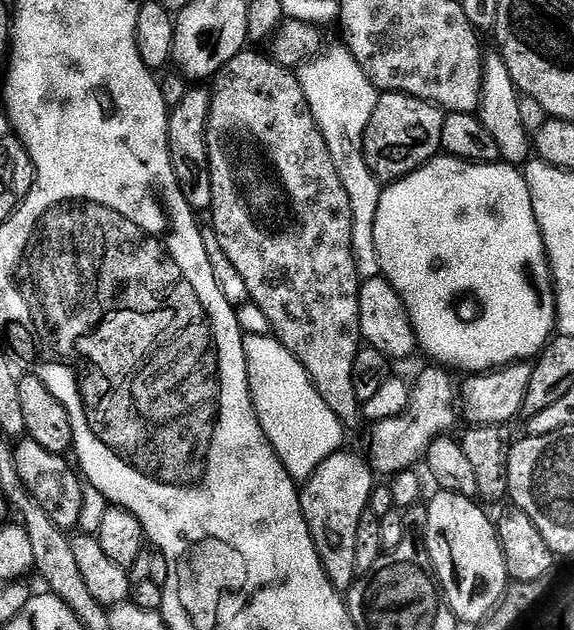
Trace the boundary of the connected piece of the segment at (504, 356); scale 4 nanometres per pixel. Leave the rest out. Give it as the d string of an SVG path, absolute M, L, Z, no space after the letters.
M439 154L433 160L427 162L422 168L417 168L411 176L406 176L402 180L395 180L383 191L380 198L380 206L376 210L376 230L374 231L376 238L376 254L380 262L380 273L386 277L386 281L396 290L396 294L400 294L400 298L404 302L406 312L410 315L410 321L414 327L414 337L418 339L418 348L426 351L431 356L435 365L441 366L446 370L455 370L459 368L462 374L481 374L483 372L493 372L499 368L504 368L519 362L529 361L531 358L537 357L539 353L545 349L550 343L556 332L556 321L558 318L558 301L556 299L556 291L554 288L554 278L550 268L550 257L546 253L546 242L542 237L540 226L536 222L536 214L532 210L532 194L528 194L528 186L526 185L525 175L513 164L469 164L467 160L457 160L454 156Z

